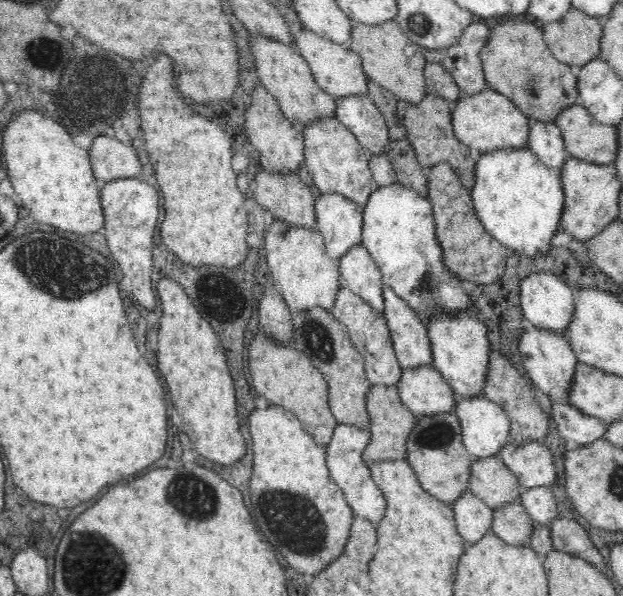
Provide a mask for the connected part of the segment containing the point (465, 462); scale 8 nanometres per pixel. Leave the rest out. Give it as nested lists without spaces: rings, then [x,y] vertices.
[[[454,412],[422,413],[416,417],[405,441],[405,460],[416,473],[422,488],[449,506],[469,488],[469,468],[474,459],[463,443],[460,426]]]

